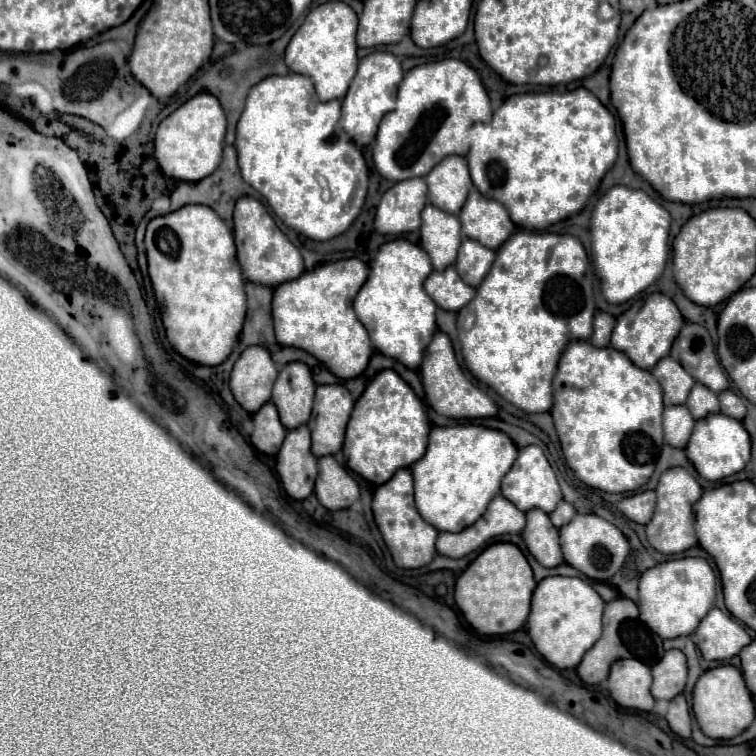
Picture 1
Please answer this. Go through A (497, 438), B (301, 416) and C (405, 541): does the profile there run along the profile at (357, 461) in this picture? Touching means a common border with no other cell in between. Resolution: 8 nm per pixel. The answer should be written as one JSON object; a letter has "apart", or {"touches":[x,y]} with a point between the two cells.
{"A":{"touches":[425,449]},"B":"apart","C":{"touches":[393,475]}}

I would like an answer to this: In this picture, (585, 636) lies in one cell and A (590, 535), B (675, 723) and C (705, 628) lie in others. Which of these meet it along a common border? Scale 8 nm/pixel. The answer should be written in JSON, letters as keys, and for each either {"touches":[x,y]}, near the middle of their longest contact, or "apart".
{"A":{"touches":[586,578]},"B":"apart","C":"apart"}

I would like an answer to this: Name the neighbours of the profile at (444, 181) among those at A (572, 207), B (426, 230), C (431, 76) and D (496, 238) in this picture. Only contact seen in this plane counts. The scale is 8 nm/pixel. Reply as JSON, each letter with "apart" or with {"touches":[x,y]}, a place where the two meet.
{"A":{"touches":[471,179]},"B":{"touches":[441,208]},"C":{"touches":[441,161]},"D":{"touches":[464,202]}}

